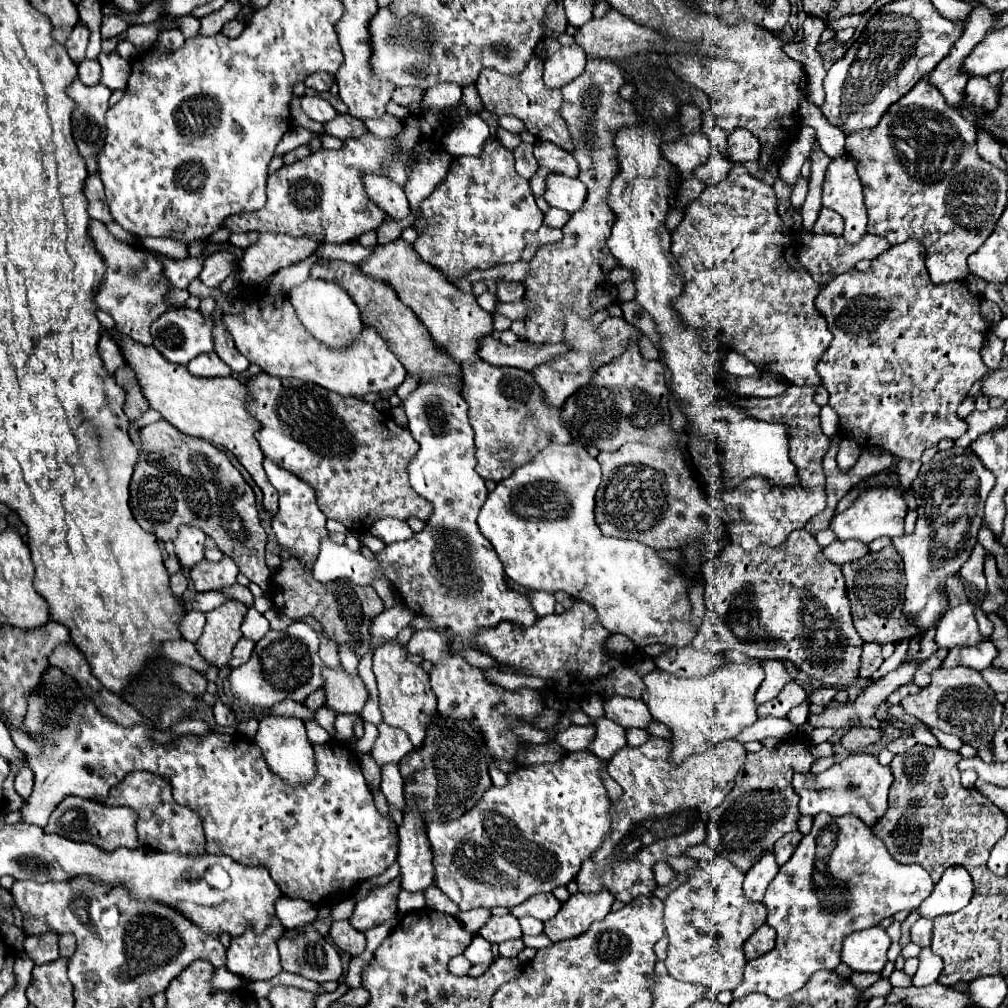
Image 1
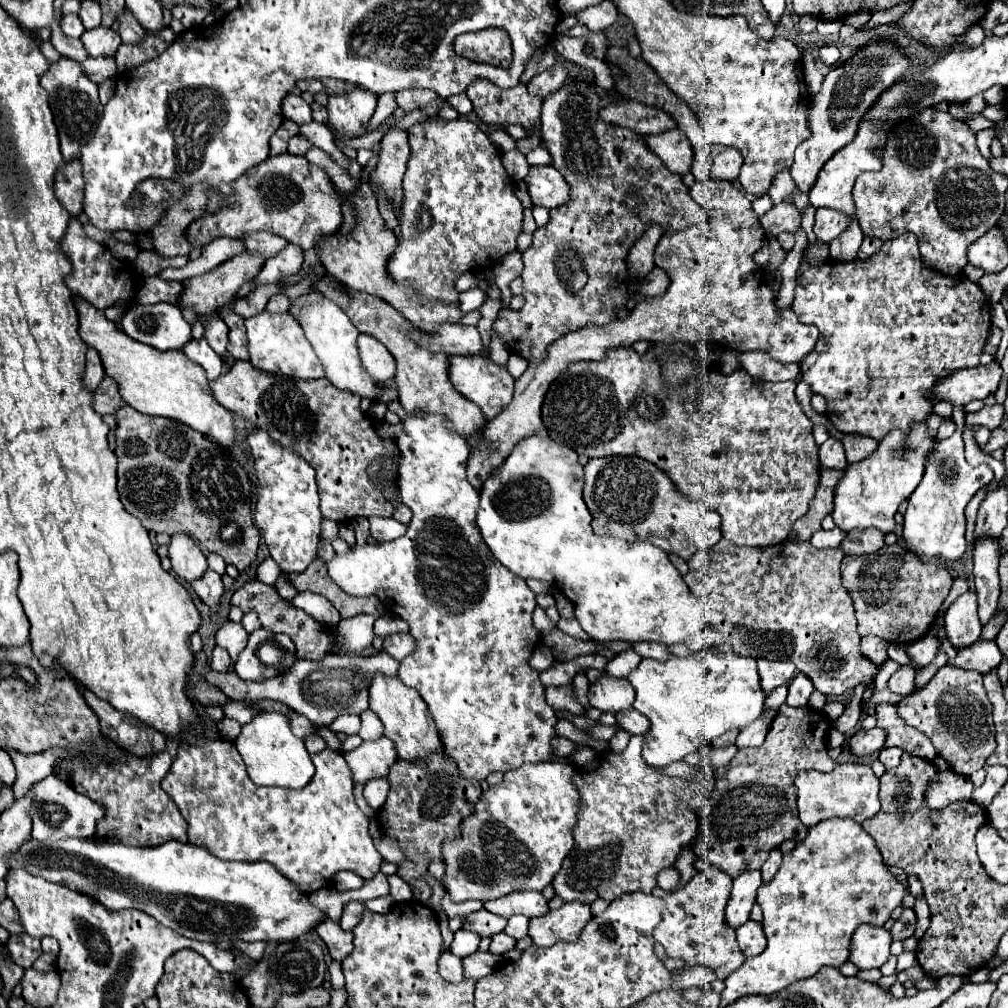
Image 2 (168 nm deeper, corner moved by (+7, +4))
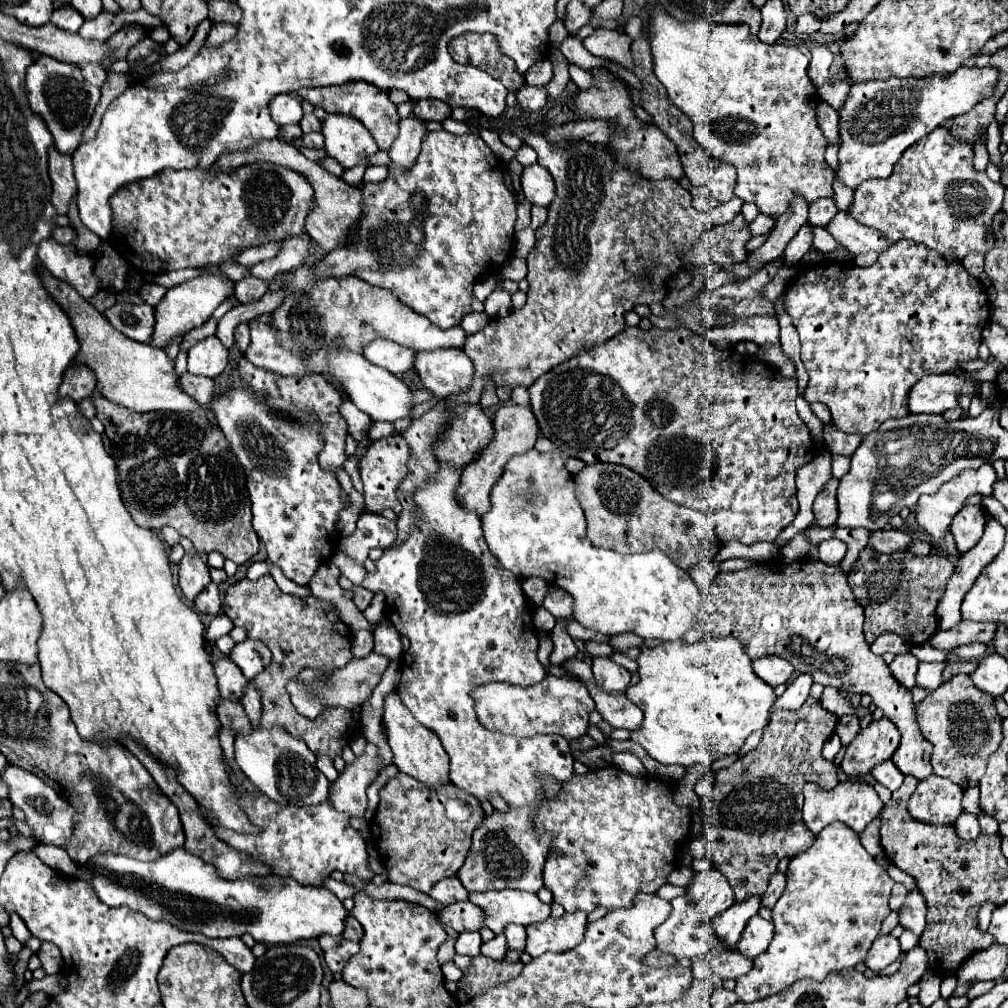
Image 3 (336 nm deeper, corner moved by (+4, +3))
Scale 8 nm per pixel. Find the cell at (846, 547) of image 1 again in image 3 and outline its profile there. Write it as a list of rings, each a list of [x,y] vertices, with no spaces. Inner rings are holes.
[[[883,529],[869,535],[869,547],[877,553],[893,553],[893,551],[907,551],[913,543],[913,535],[903,529]]]

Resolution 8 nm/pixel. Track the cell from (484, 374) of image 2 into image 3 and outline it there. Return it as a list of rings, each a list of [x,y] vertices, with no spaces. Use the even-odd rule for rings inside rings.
[[[463,349],[419,351],[413,369],[417,369],[417,377],[437,397],[467,391],[473,379],[473,363]]]

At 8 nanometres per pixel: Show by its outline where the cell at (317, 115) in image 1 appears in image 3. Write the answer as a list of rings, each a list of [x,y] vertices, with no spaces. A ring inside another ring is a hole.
[[[277,95],[273,97],[273,101],[269,103],[269,113],[273,117],[273,121],[277,121],[277,125],[289,125],[289,123],[299,123],[303,117],[301,111],[301,101],[297,101],[291,95]]]

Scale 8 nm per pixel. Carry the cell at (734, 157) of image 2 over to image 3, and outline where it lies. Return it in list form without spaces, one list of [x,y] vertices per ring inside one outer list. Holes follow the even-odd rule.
[[[713,161],[715,165],[715,173],[711,175],[711,181],[709,181],[709,189],[711,189],[711,195],[719,201],[719,203],[725,203],[733,197],[733,189],[735,189],[735,183],[737,183],[737,173],[733,169],[733,165],[725,165],[725,163],[717,163]]]

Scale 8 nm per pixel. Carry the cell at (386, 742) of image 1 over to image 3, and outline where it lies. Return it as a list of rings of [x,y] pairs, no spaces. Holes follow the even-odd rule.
[[[367,743],[365,755],[357,757],[353,765],[349,765],[329,789],[329,803],[333,809],[349,813],[351,817],[363,817],[367,807],[367,787],[379,775],[379,757],[377,747]]]

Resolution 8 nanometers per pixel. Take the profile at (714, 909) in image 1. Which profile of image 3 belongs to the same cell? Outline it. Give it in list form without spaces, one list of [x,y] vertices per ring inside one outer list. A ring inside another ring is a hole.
[[[711,867],[705,873],[695,873],[693,881],[687,887],[687,893],[683,897],[675,897],[671,901],[673,909],[671,909],[669,919],[655,929],[657,949],[667,953],[667,955],[673,955],[675,959],[681,959],[681,957],[689,957],[691,959],[691,957],[705,955],[705,953],[715,953],[715,955],[727,953],[723,949],[723,945],[713,937],[709,919],[719,915],[719,913],[723,913],[733,903],[735,903],[733,889],[731,889],[727,877],[721,871]]]

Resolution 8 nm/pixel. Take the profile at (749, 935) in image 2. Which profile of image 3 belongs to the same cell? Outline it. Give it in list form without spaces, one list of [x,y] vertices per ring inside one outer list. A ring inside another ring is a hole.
[[[753,915],[751,921],[747,923],[747,927],[745,927],[739,943],[737,943],[737,949],[745,957],[755,959],[759,953],[763,953],[769,947],[771,939],[773,939],[773,929],[775,927],[773,927],[771,921],[763,919],[759,915]]]

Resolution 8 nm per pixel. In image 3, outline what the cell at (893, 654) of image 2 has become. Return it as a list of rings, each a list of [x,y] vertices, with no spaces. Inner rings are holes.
[[[947,661],[944,662],[920,662],[917,669],[917,683],[923,685],[924,689],[928,691],[934,691],[943,683],[941,675],[945,671],[945,665]]]

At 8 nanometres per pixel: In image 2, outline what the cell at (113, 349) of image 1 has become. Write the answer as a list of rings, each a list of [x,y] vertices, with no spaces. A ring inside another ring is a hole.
[[[88,348],[88,354],[86,354],[86,374],[84,374],[86,388],[96,390],[98,384],[102,382],[102,378],[104,378],[104,366],[102,366],[100,354],[94,348]]]

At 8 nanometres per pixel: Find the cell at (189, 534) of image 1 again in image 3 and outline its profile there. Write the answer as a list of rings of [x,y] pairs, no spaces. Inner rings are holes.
[[[185,555],[179,563],[179,585],[185,599],[193,601],[209,583],[207,563],[199,555]]]

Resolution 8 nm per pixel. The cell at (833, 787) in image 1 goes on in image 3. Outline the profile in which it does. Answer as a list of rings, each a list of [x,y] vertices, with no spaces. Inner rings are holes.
[[[845,781],[839,783],[835,789],[831,791],[823,791],[819,789],[815,783],[807,783],[803,787],[803,795],[805,795],[805,805],[803,805],[803,821],[805,825],[817,835],[823,827],[839,821],[845,823],[849,829],[853,829],[855,833],[861,833],[867,823],[871,823],[879,811],[883,809],[883,803],[877,795],[877,791],[867,785],[867,783],[859,783],[859,781]]]

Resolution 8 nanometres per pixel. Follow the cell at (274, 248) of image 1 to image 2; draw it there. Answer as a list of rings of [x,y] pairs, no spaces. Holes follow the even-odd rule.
[[[244,250],[242,254],[226,260],[224,264],[220,264],[218,268],[214,268],[212,272],[204,274],[204,276],[196,276],[196,278],[188,278],[184,280],[184,292],[182,292],[182,298],[180,298],[180,304],[188,304],[196,310],[196,314],[208,314],[210,310],[218,310],[222,304],[226,304],[230,298],[234,298],[234,294],[238,292],[238,288],[252,280],[254,276],[258,276],[262,264],[266,262],[266,256],[262,254],[252,254],[248,250]]]

